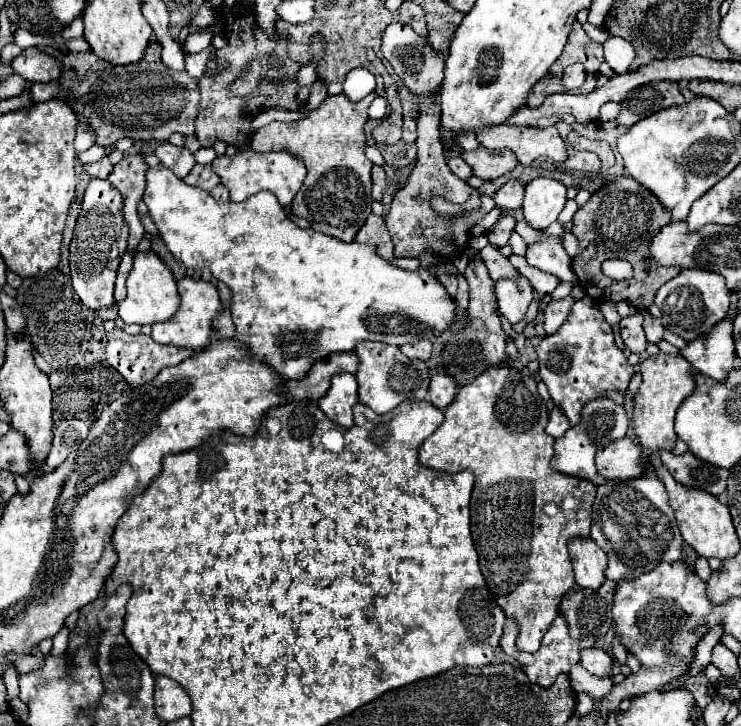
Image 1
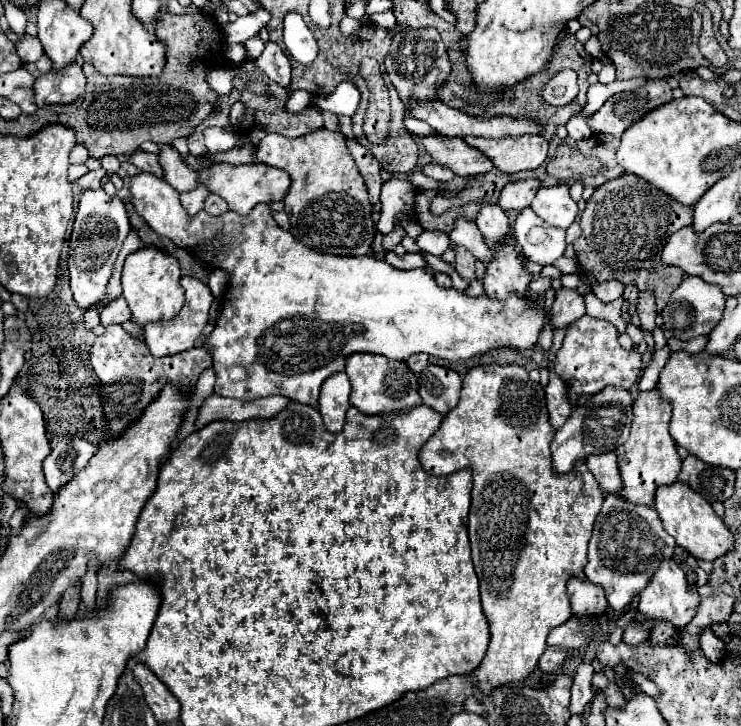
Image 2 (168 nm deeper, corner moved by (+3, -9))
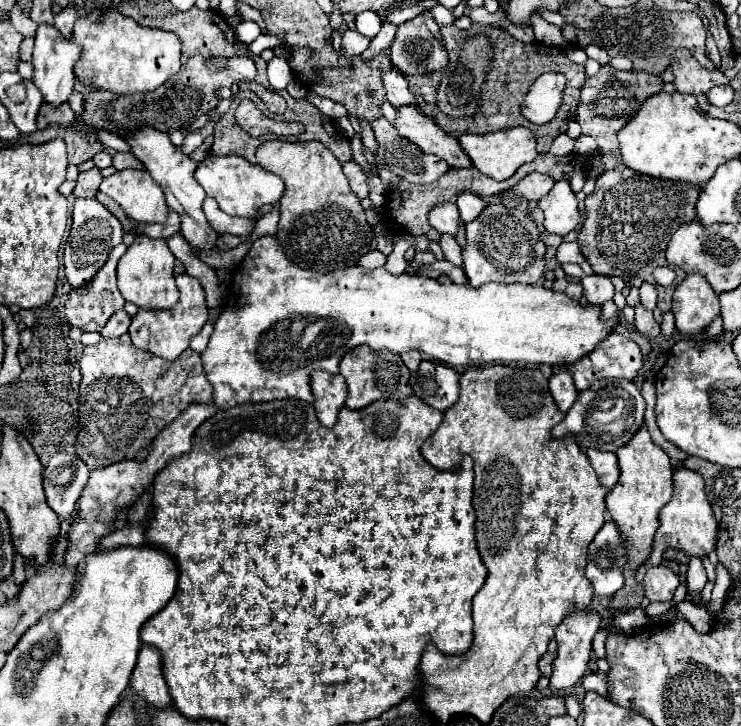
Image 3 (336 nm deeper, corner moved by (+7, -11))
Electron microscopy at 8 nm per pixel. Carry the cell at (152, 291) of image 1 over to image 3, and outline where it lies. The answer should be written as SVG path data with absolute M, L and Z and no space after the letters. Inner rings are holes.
M137 234L135 242L127 248L117 264L117 280L123 298L137 308L151 308L151 310L167 310L177 304L179 290L175 286L175 256L169 250L165 240L155 240L143 234Z

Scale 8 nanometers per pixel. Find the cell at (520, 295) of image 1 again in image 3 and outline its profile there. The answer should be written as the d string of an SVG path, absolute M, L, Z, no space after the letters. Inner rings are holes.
M487 204L485 212L465 226L467 230L467 246L463 250L463 270L473 288L485 282L503 282L503 284L537 284L543 276L545 268L545 246L537 240L537 226L529 212L507 206L507 204Z

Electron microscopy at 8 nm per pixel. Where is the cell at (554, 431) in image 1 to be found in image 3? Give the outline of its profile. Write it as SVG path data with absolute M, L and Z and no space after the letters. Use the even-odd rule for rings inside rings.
M561 370L559 374L549 378L549 392L561 412L567 412L579 394L573 384L573 378L567 374L567 370Z

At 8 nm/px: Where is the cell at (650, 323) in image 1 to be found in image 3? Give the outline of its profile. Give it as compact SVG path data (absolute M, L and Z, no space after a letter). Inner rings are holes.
M643 282L641 288L639 288L639 294L641 294L641 304L647 310L655 310L655 304L657 304L657 290L655 290L655 286Z

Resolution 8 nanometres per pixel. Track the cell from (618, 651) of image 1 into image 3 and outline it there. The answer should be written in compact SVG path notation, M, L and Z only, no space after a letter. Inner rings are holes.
M675 466L673 472L673 498L659 512L659 528L655 532L653 552L650 558L641 565L635 574L635 579L642 582L646 572L662 562L662 554L667 548L677 548L687 552L689 556L705 558L715 550L717 544L717 522L711 512L711 504L703 492L703 480L697 472L689 472L687 468Z

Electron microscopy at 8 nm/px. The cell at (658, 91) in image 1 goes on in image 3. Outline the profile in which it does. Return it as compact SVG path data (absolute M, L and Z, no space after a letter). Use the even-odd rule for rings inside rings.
M601 66L601 70L595 76L587 76L585 88L581 90L581 102L579 102L579 114L577 122L583 130L583 134L589 134L597 140L599 150L605 152L619 152L617 132L637 114L641 104L663 90L663 82L659 76L653 76L649 72L621 72L611 70L609 66Z

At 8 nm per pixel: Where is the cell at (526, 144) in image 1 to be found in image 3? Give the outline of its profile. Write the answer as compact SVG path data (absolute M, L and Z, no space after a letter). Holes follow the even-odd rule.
M511 128L511 130L503 130L503 132L493 132L493 134L483 134L483 136L475 136L475 134L463 134L459 138L461 148L465 150L465 154L471 158L473 166L493 178L493 180L507 180L511 178L519 166L523 166L525 162L533 162L539 152L537 152L537 140L533 138L529 128Z

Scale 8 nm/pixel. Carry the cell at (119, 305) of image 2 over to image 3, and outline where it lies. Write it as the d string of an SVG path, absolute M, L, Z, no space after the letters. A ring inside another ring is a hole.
M117 310L117 312L109 318L109 322L103 326L101 336L103 336L103 338L117 338L117 336L121 336L121 334L127 332L129 324L131 324L131 316L129 316L125 310Z

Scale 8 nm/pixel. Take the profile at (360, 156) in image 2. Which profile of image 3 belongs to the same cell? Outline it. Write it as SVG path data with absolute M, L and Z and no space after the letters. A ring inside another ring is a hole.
M349 160L343 164L343 172L345 176L349 178L349 184L353 188L353 192L363 200L369 196L369 184L367 184L367 176L363 172L363 168L355 162L355 160Z

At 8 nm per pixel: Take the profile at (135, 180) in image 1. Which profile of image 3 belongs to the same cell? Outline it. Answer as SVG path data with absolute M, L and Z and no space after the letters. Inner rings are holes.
M119 244L111 254L109 254L109 260L107 264L101 268L101 272L97 272L97 276L89 282L89 288L81 288L81 290L71 290L69 292L69 298L65 302L65 318L71 326L79 326L81 330L85 332L101 332L105 322L109 320L109 316L117 310L123 308L125 300L117 288L117 262L119 258L125 254L127 246L125 244Z

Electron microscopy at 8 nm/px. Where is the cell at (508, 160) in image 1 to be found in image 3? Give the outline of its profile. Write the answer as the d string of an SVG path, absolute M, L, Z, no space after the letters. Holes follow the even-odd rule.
M411 106L397 108L395 128L399 134L413 144L417 144L425 154L435 154L443 158L451 168L471 168L469 156L463 152L459 142L443 132L431 118L423 116Z

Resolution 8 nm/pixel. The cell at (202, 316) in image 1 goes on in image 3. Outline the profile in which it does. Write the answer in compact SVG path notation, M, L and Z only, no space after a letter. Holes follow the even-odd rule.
M179 274L177 278L177 288L181 292L179 302L171 310L145 310L141 308L129 326L129 336L133 344L145 352L151 352L153 356L165 358L165 360L175 360L183 350L189 348L189 340L201 330L205 320L209 318L209 310L205 304L205 290L199 284L197 278L189 274Z

